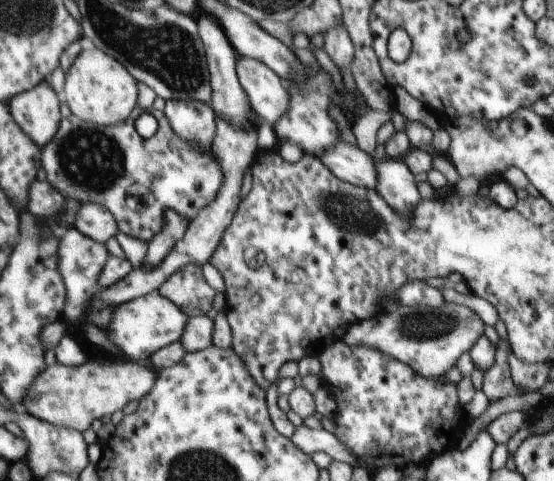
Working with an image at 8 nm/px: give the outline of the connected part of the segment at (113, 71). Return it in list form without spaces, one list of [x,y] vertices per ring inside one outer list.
[[[101,48],[86,49],[67,75],[65,94],[73,115],[102,126],[127,122],[139,107],[140,83],[118,59]]]

